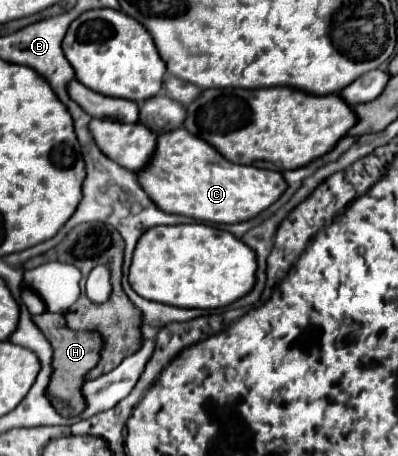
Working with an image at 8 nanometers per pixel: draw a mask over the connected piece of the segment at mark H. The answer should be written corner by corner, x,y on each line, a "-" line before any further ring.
44,312
40,316
34,316
34,324
40,328
40,332
50,340
52,348
54,348
54,358
52,358
52,368
54,374
50,378
50,386
46,390
46,396
50,398
50,402
54,404
54,408
66,416
78,416
84,410
84,396
82,396
82,384
86,380
86,374
98,364
100,360
100,352
104,348
104,340
98,332
76,332
70,330
66,324
66,318
62,314
52,314
52,312

